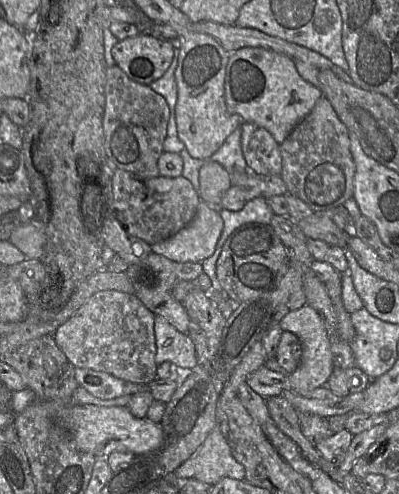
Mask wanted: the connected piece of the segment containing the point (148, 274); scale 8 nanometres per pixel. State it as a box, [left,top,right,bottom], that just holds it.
[126,252,203,333]

